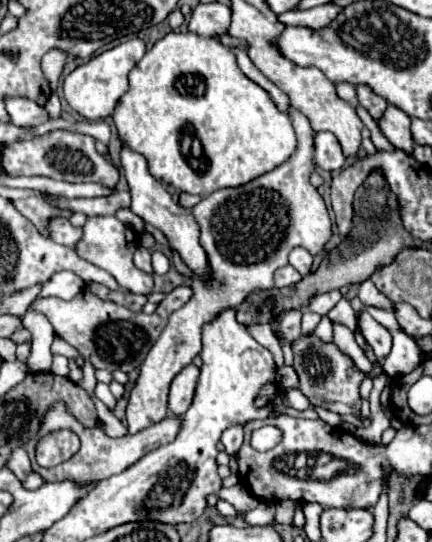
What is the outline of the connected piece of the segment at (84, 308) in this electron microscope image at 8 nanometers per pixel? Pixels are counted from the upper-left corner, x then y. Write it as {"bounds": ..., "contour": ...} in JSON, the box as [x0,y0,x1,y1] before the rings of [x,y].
{"bounds":[34,286,192,372],"contour":[[[188,286],[174,288],[170,294],[166,294],[166,298],[158,304],[158,308],[152,314],[132,312],[126,306],[100,300],[90,292],[80,292],[76,298],[68,302],[60,298],[42,298],[42,300],[36,300],[34,306],[38,312],[48,316],[56,336],[72,344],[84,358],[90,358],[94,368],[130,372],[144,362],[148,350],[152,348],[152,344],[164,330],[168,316],[174,310],[182,308],[188,302],[190,294],[192,290]]]}

